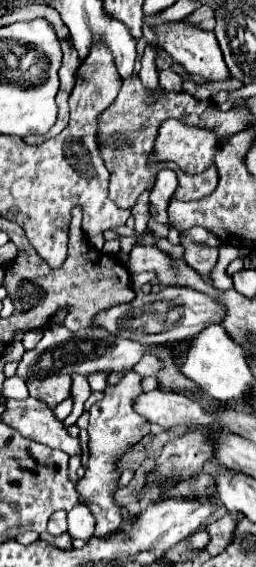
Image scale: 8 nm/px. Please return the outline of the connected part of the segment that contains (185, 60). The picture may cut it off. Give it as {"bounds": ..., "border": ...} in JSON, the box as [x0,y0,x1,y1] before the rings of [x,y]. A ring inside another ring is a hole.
{"bounds":[143,22,231,82],"border":[[[167,22],[163,26],[151,28],[151,26],[143,26],[143,36],[145,40],[149,40],[149,44],[157,44],[159,48],[167,50],[173,58],[173,62],[181,64],[185,68],[185,72],[195,78],[195,80],[205,80],[205,82],[219,82],[219,80],[229,80],[231,74],[227,70],[227,64],[223,60],[219,42],[215,38],[213,32],[205,32],[201,28],[195,26],[187,26],[183,22]]]}

